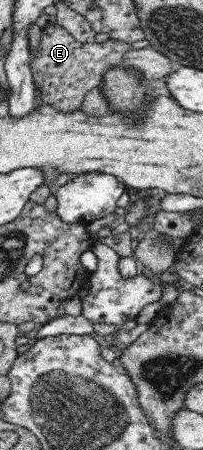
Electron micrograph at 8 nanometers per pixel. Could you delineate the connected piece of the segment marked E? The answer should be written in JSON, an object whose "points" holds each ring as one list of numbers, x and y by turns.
{"points":[[56,24,41,29,38,48,28,49,32,80,42,102,54,104,62,112,70,112,68,108,80,107,88,90,101,84,106,72,120,66,122,56,131,48,130,43,114,39,102,43,83,43]]}

